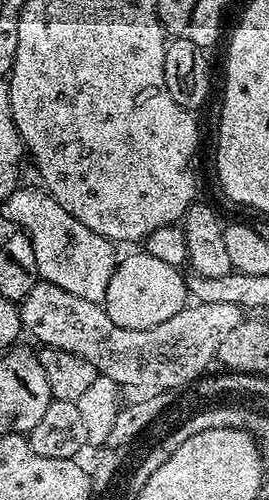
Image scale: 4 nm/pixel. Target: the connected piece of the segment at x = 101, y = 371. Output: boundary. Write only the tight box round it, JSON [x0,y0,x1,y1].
[18,282,245,393]

